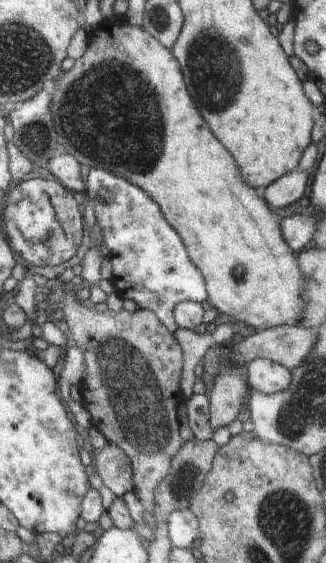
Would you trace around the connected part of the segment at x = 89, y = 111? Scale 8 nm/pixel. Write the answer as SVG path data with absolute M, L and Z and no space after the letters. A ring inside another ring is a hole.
M127 19L122 22L117 20L103 20L98 26L90 32L87 49L84 54L75 59L73 67L63 73L63 78L56 82L56 89L52 94L50 102L51 116L54 118L54 127L61 143L66 152L72 154L81 165L86 164L90 168L100 168L111 171L121 178L127 179L131 184L146 191L155 202L159 202L162 213L165 215L167 222L183 238L187 246L188 254L195 266L202 272L208 300L215 307L223 318L228 321L241 321L255 330L279 326L285 323L300 322L300 316L304 302L304 290L306 289L306 279L302 275L302 269L298 265L298 254L291 250L289 243L282 235L281 223L277 215L272 211L266 199L259 196L257 191L246 184L242 179L236 162L231 158L231 154L219 144L219 140L213 136L211 129L205 122L205 119L199 114L197 107L193 104L185 86L178 60L167 50L167 47L159 42L149 31L142 26L131 25Z

